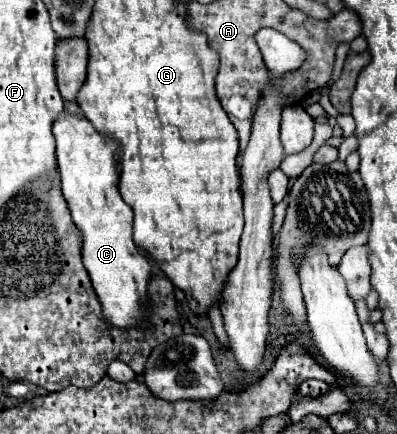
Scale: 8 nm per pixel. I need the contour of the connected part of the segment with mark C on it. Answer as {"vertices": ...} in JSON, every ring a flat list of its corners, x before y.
{"vertices":[[62,112,52,132,56,136,62,192,74,224,84,234,82,262,104,308,104,318,114,326,132,326,140,320,152,270,148,258,132,239,133,210,118,192,120,144,116,144,116,140,104,140,84,114]]}

